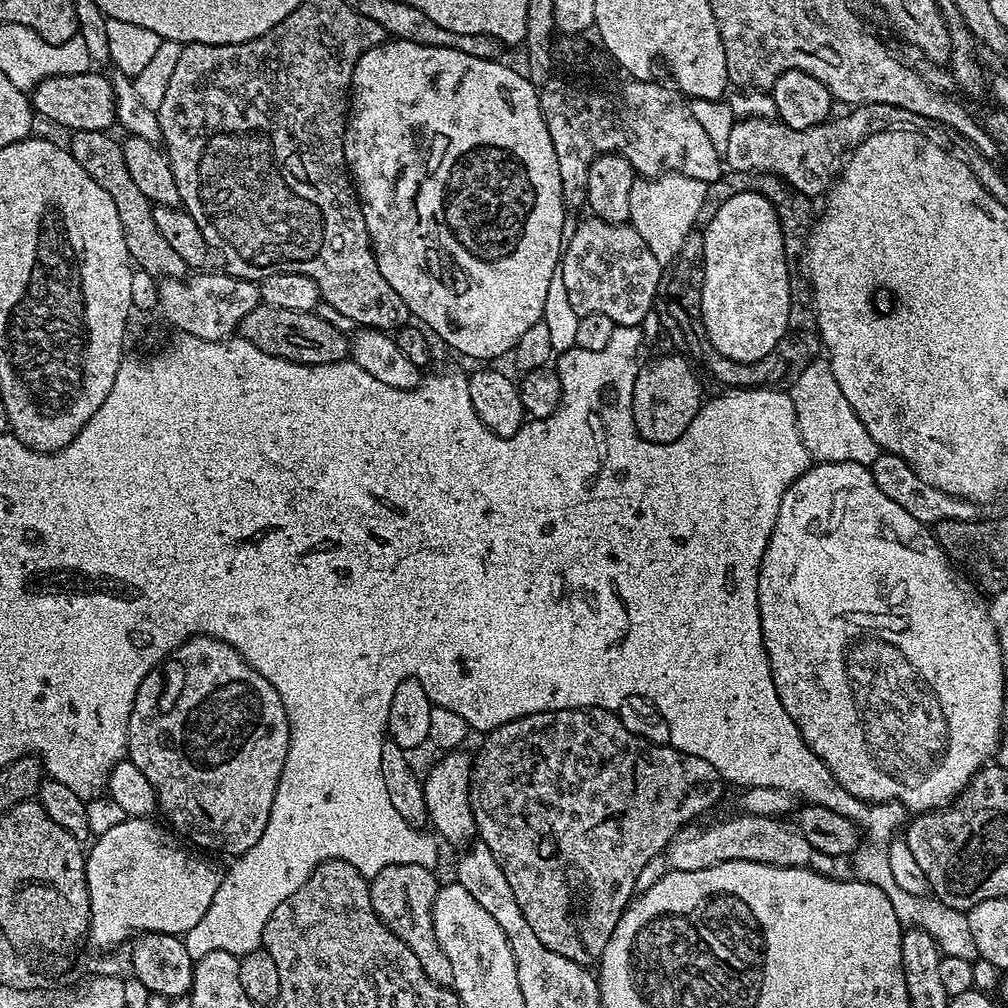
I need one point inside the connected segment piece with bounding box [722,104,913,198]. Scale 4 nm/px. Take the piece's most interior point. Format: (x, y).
(809, 161)

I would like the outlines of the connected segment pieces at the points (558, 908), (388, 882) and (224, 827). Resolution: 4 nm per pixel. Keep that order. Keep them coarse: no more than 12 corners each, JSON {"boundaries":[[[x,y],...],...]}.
{"boundaries":[[[606,708],[474,752],[476,836],[592,966],[646,862],[726,789]],[[386,866],[371,877],[380,921],[440,988],[454,969],[434,934],[431,868]],[[191,636],[134,698],[127,759],[197,849],[266,830],[278,690]]]}

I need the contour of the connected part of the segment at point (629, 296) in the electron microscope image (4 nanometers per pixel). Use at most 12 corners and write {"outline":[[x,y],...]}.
{"outline":[[587,218],[562,248],[577,317],[653,311],[662,261],[631,223]]}

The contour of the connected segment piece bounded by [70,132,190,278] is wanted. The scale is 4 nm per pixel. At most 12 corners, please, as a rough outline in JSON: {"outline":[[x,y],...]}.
{"outline":[[73,132],[72,156],[114,198],[139,271],[190,269],[158,230],[153,203],[108,132]]}

